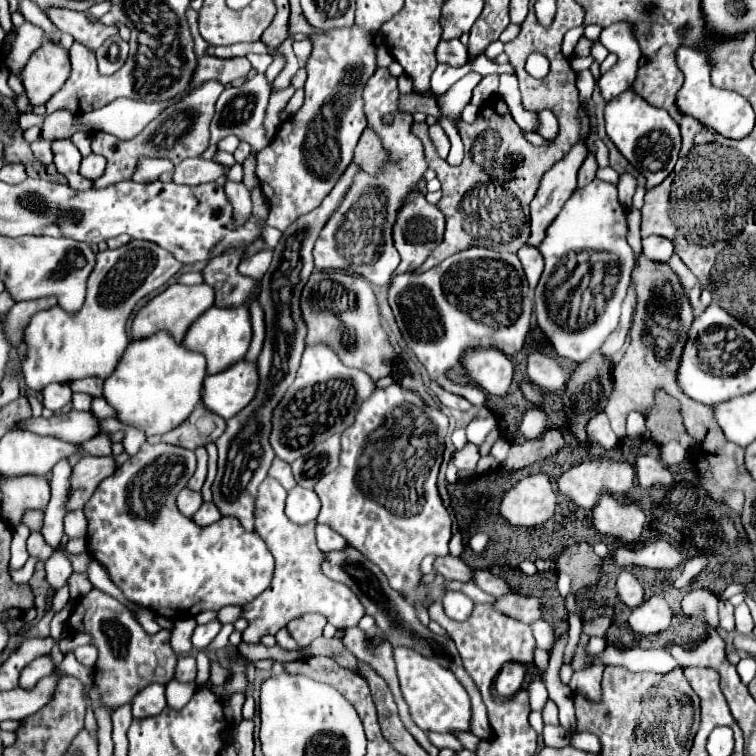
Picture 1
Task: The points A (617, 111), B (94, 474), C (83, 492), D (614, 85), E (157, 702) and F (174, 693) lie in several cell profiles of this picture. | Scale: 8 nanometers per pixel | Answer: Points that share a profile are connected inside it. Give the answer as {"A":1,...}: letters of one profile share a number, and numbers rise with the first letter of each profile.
{"A":1,"B":2,"C":2,"D":3,"E":4,"F":5}

